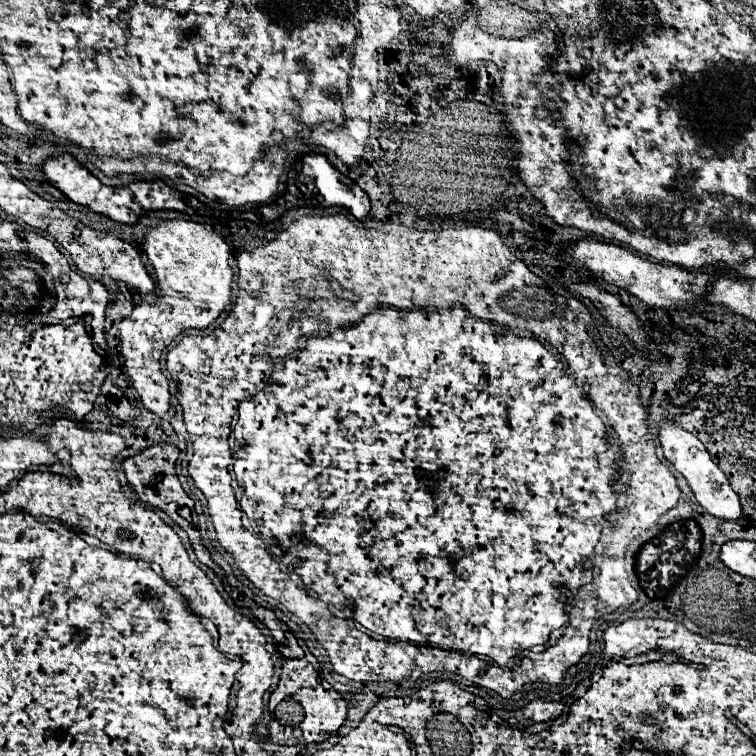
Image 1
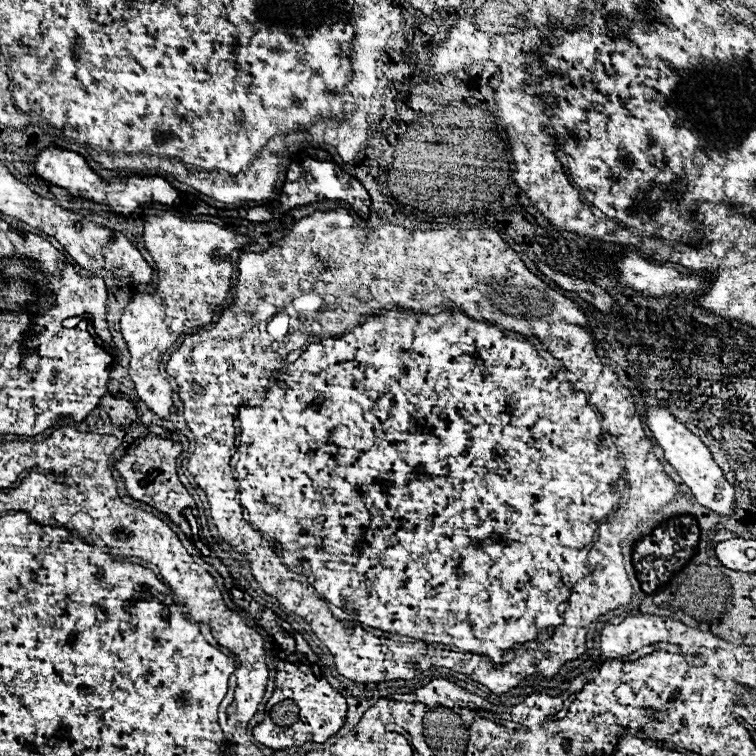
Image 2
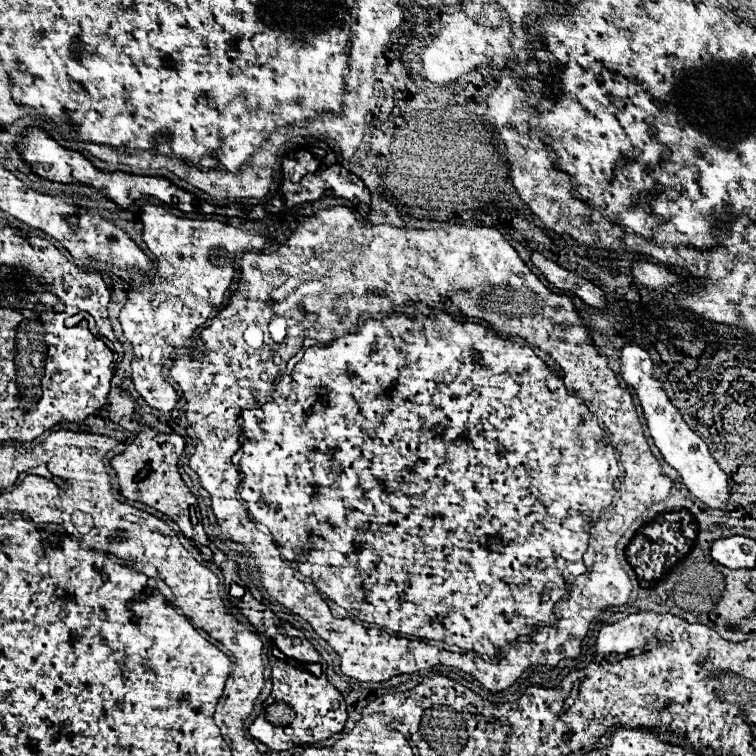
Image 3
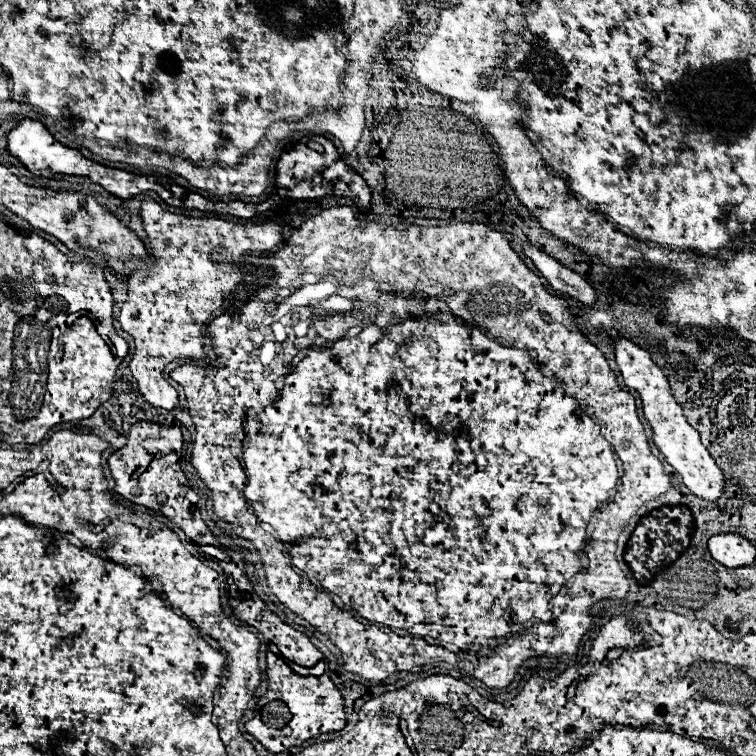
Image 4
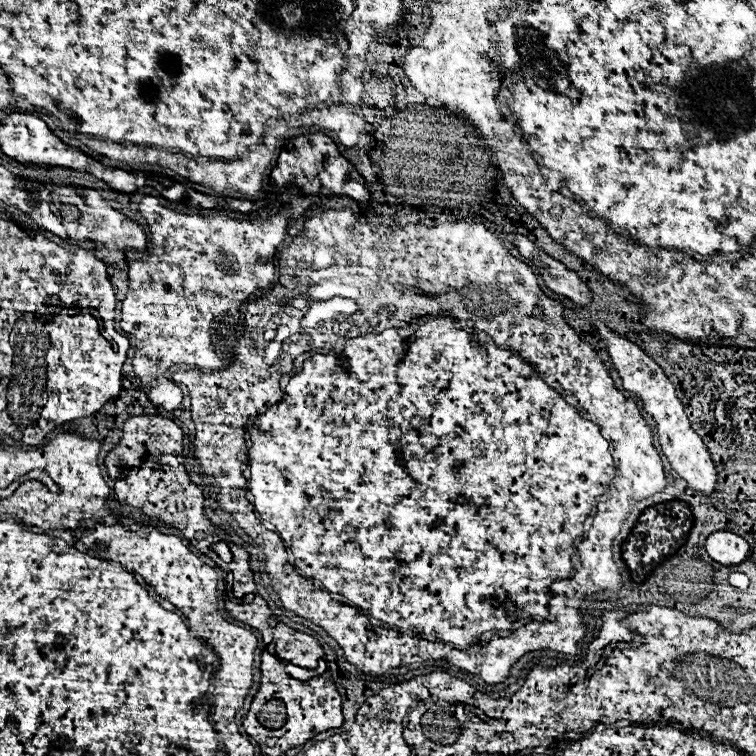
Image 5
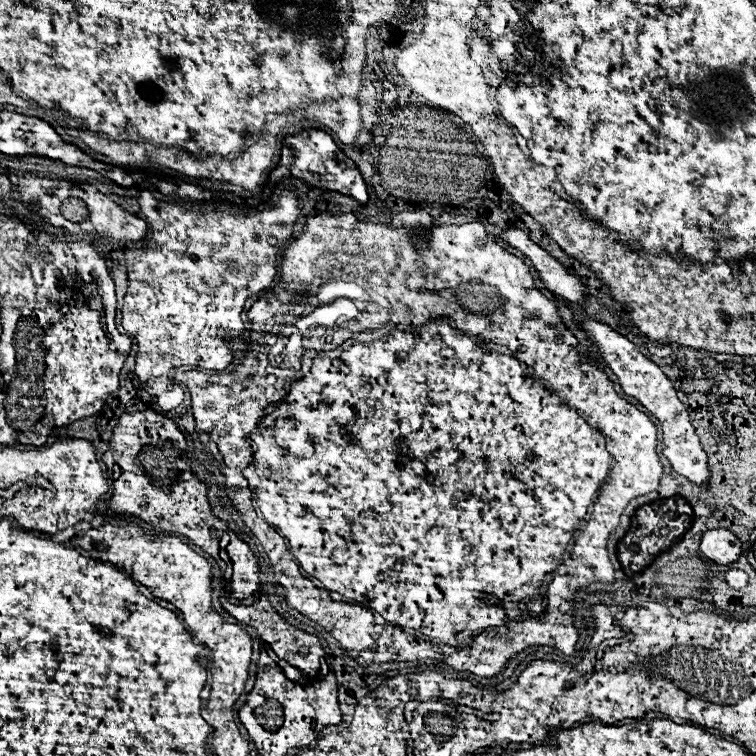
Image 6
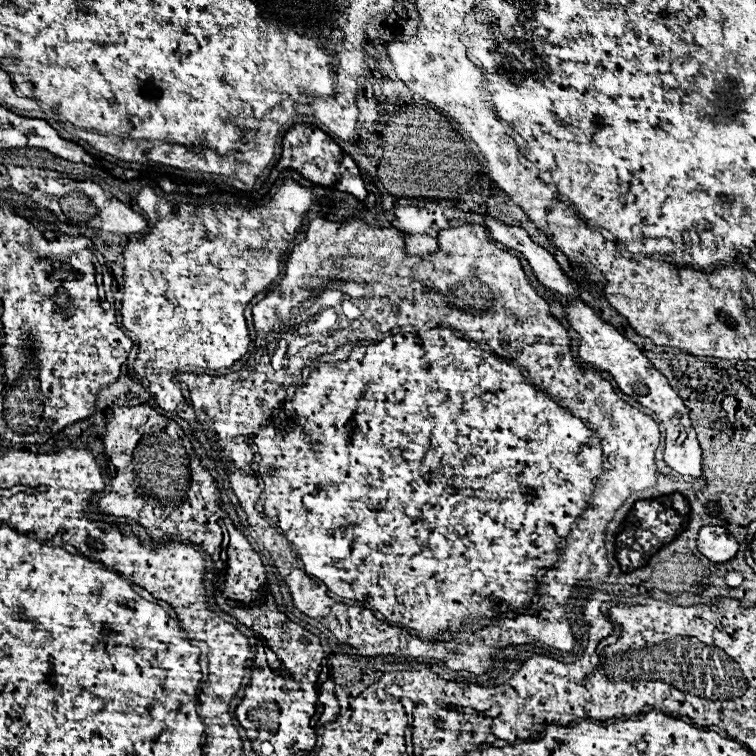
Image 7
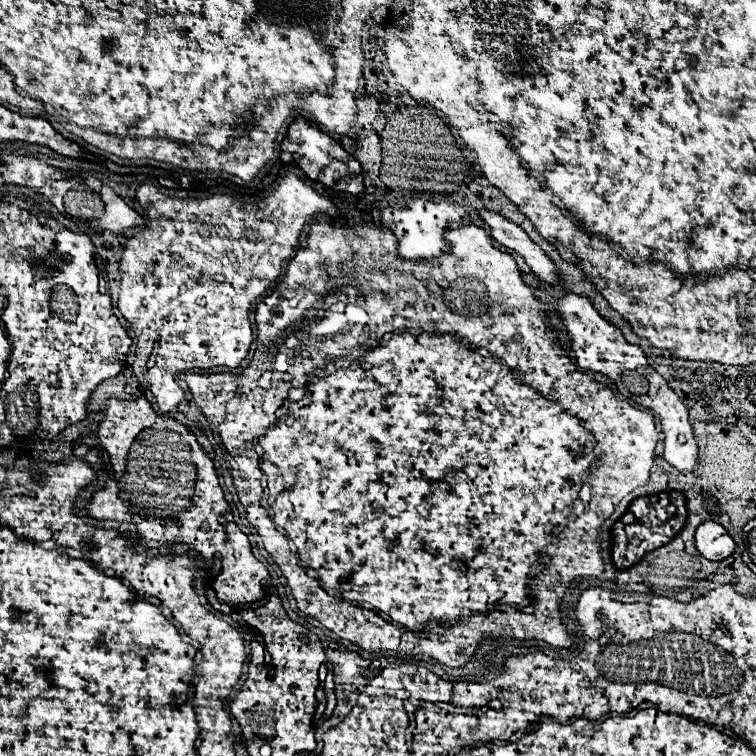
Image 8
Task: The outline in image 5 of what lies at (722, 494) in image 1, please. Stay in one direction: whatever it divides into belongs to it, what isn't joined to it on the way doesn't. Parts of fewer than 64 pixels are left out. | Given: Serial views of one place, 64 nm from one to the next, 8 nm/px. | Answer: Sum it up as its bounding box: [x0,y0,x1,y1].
[598,326,718,494]

